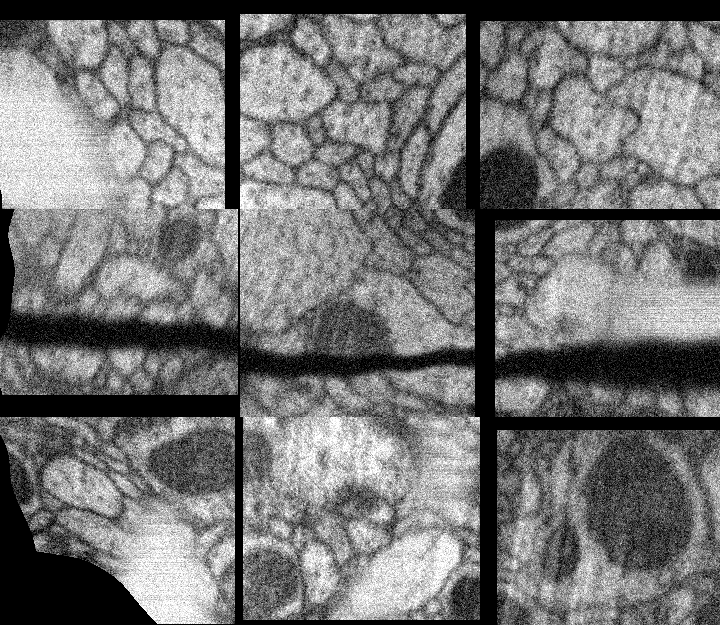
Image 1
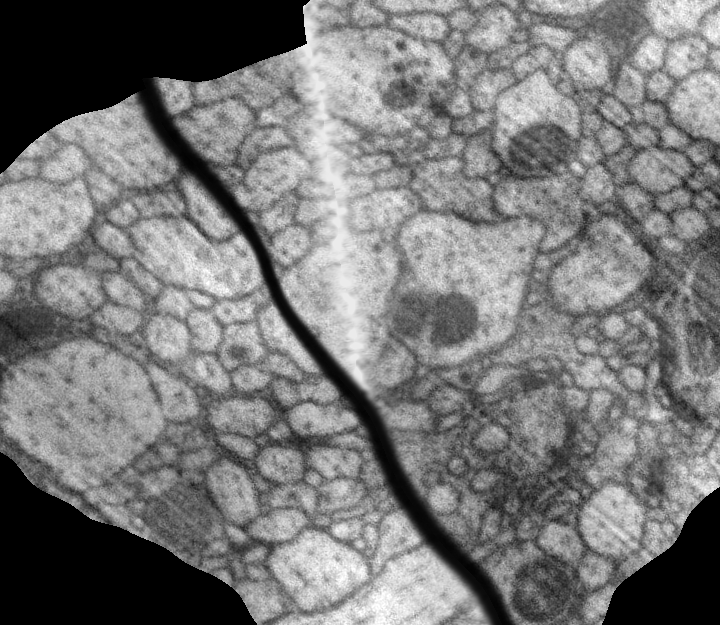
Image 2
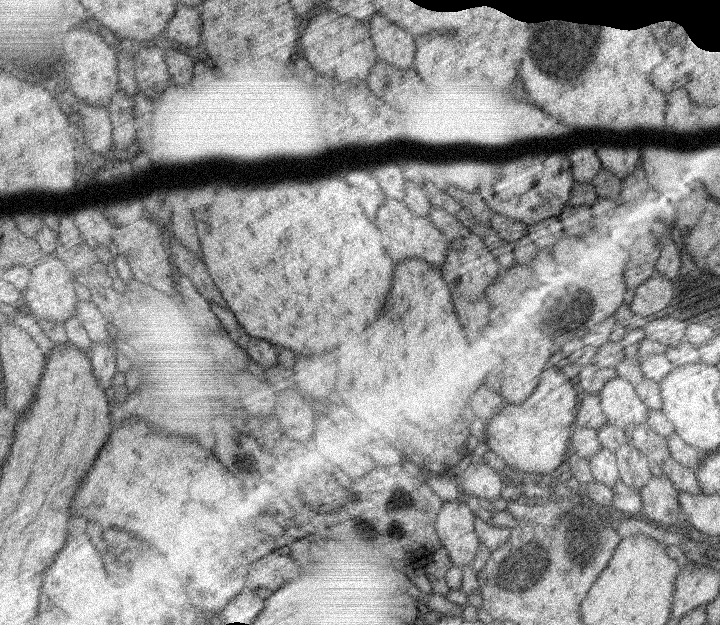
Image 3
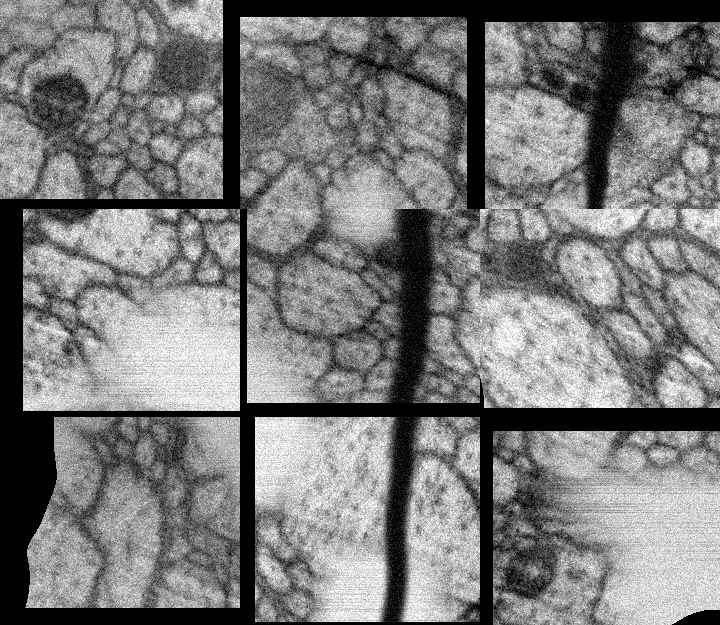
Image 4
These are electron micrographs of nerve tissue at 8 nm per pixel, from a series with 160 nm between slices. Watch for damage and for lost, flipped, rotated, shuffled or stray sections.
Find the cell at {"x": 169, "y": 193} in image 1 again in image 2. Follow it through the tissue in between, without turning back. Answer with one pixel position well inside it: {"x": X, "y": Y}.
{"x": 243, "y": 344}

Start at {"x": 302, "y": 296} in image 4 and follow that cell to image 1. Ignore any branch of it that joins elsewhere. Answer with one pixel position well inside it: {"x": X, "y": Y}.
{"x": 275, "y": 86}

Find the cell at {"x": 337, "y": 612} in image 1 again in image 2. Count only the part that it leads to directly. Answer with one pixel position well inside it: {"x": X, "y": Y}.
{"x": 594, "y": 571}

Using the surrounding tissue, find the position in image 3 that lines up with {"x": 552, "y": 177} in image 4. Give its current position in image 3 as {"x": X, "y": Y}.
{"x": 265, "y": 536}

